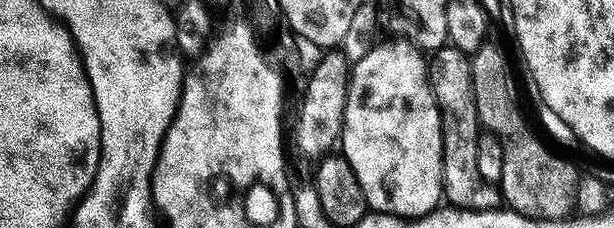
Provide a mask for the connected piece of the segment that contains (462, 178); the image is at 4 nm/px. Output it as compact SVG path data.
M447 43L433 50L428 61L428 72L430 89L434 92L442 120L442 191L445 200L456 209L499 208L503 204L499 186L486 181L480 171L476 171L480 126L472 91L470 57Z

